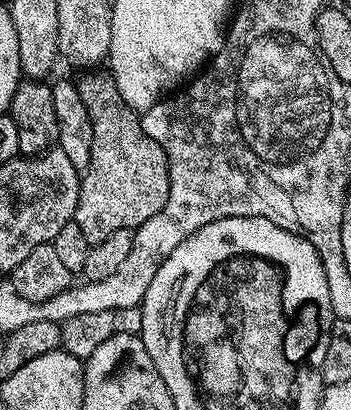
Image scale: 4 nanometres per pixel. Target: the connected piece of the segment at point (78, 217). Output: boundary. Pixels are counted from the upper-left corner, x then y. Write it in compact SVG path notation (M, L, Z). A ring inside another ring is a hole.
M87 69L77 79L81 101L85 101L93 125L93 153L79 180L73 221L89 245L105 241L117 229L139 227L163 208L169 197L169 169L161 145L145 133L140 112L125 105L114 77L99 70L103 69Z

